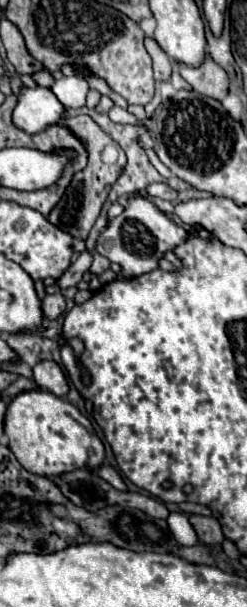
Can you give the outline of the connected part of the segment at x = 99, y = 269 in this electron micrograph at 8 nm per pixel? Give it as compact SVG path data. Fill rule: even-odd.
M97 251L93 253L93 257L95 257L95 259L93 259L93 265L91 265L91 269L89 269L91 273L95 273L95 275L101 275L103 271L107 271L107 269L109 269L109 265L111 265L111 261L109 261L107 257L103 257L103 255L99 255Z

